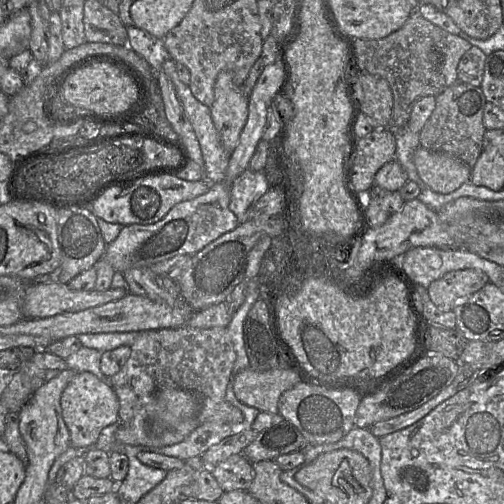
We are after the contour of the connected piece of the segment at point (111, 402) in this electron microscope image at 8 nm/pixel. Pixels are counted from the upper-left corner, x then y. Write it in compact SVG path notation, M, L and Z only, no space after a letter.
M90 372L75 374L61 395L60 405L63 421L69 431L71 447L81 452L93 448L101 431L119 421L120 405L113 388Z

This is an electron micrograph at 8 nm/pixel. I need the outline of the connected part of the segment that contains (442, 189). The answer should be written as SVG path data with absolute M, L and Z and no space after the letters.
M419 146L414 153L413 162L425 186L440 194L451 193L470 180L471 168L446 153Z

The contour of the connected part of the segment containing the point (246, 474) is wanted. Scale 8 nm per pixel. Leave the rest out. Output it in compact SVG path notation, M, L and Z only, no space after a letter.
M242 453L231 455L210 469L224 492L248 491L254 479L252 463Z

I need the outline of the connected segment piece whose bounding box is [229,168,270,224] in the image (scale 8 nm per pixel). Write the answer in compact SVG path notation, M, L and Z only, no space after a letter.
M249 168L235 179L231 187L229 209L239 224L247 220L247 210L270 188L265 171L254 172Z

